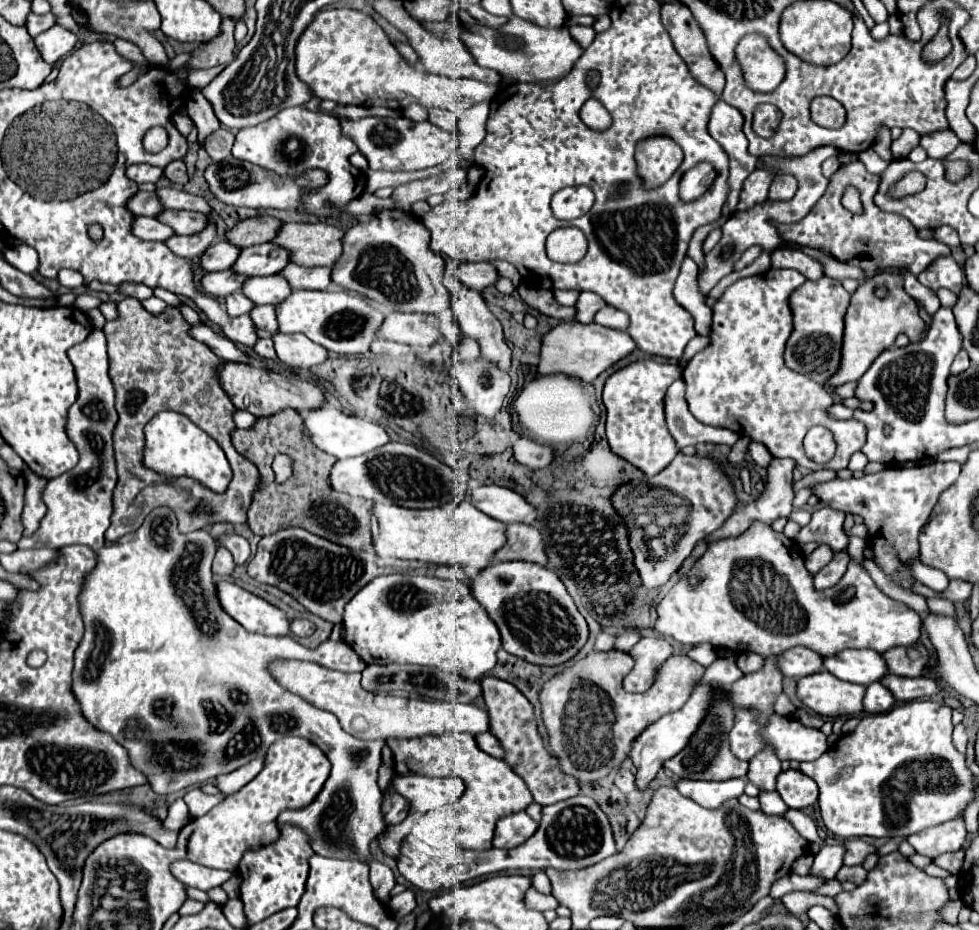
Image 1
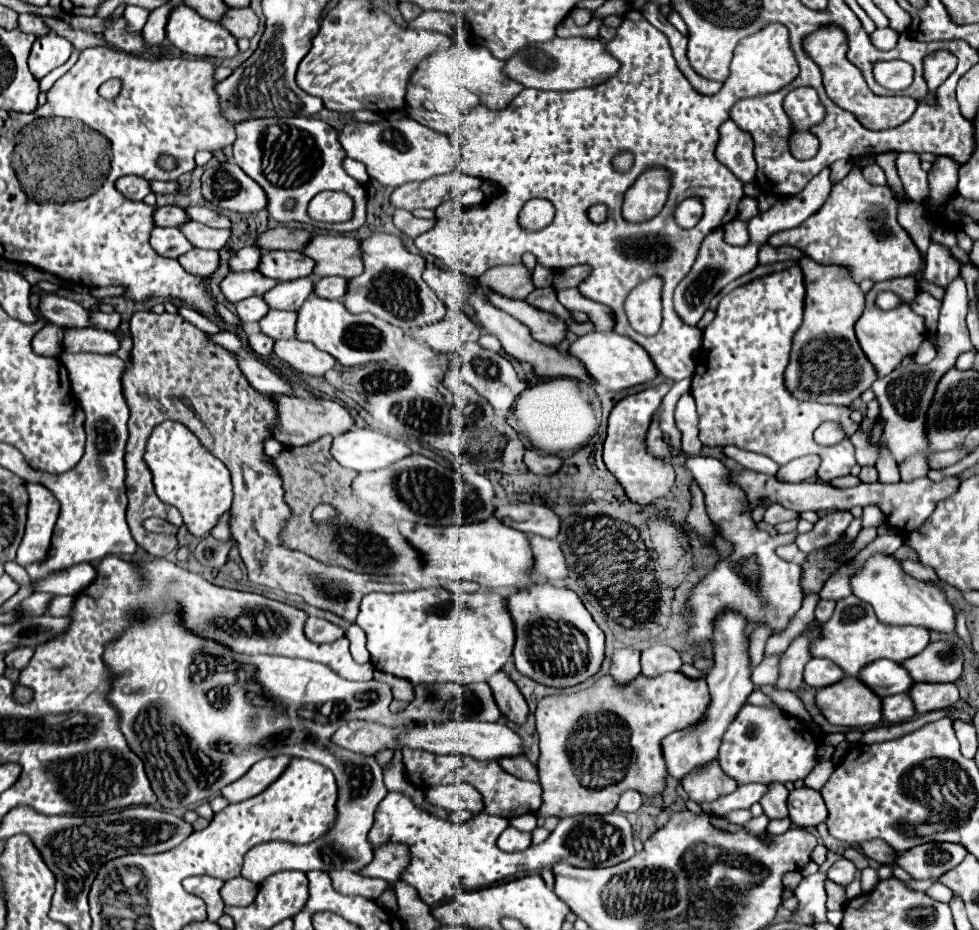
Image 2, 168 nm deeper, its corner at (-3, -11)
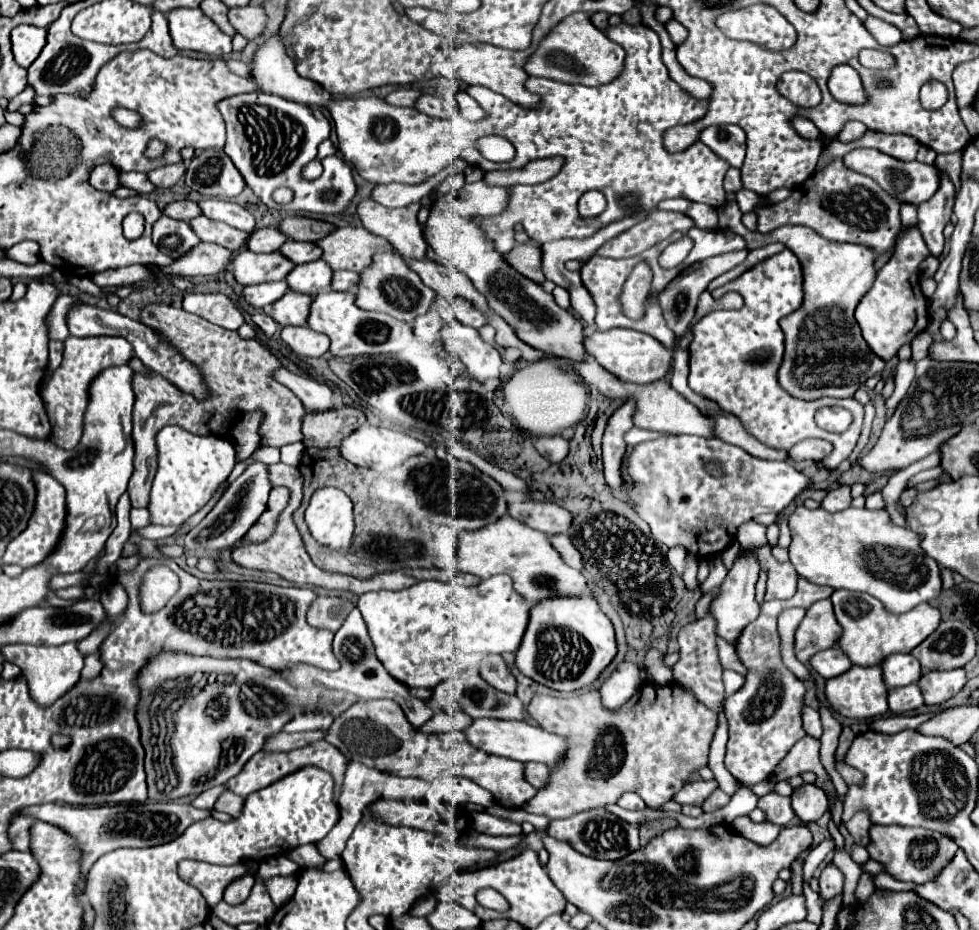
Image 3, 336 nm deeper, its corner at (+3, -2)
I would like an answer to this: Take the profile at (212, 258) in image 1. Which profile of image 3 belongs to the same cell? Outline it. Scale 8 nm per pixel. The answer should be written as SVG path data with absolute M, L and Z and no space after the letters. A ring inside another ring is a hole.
M263 227L251 233L247 241L247 249L255 253L271 253L277 251L283 245L283 241L287 241L287 235L283 235L279 227Z

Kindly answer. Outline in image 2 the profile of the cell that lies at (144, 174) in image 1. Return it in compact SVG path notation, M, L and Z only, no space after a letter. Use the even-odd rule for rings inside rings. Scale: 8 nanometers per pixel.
M123 176L117 180L117 190L129 200L143 200L151 192L151 184L139 176Z

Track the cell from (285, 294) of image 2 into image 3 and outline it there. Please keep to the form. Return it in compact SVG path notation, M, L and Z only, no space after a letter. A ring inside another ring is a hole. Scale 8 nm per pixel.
M317 259L317 261L311 261L311 263L297 265L287 275L287 283L289 283L291 291L317 295L317 293L329 289L331 277L333 277L333 269L323 259Z

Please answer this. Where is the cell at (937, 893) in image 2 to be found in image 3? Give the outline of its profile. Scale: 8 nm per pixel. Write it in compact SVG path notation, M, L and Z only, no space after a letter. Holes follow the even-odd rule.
M879 873L873 877L873 885L875 889L891 889L891 891L910 891L913 890L917 884L897 881L887 873Z

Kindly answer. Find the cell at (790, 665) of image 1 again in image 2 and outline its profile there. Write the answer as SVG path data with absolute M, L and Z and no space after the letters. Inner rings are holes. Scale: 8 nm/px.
M811 658L803 672L803 680L813 688L823 688L829 684L835 684L843 676L845 676L845 672L827 658Z

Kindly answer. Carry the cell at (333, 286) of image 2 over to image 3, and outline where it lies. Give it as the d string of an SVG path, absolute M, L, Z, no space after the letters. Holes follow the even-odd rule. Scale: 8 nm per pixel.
M335 271L333 273L331 289L335 289L335 291L357 291L357 285L359 285L359 273L353 273L353 271Z

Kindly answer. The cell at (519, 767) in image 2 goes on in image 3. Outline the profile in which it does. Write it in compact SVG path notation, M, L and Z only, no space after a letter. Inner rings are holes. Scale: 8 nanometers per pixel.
M527 763L525 765L525 779L535 787L535 789L539 789L539 787L545 787L545 783L547 783L547 775L549 775L549 767L547 765L543 765L543 763Z

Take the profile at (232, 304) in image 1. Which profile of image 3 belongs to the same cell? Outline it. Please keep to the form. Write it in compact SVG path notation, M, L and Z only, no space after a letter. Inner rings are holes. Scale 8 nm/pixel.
M275 281L275 283L259 283L259 285L247 285L245 287L245 301L255 307L255 309L263 309L265 305L275 303L277 299L281 299L285 293L289 291L287 281Z

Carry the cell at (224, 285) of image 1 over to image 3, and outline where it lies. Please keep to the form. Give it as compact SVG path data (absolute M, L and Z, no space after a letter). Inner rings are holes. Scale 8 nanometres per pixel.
M245 249L233 259L233 275L241 285L265 283L267 279L281 281L287 277L287 273L291 273L293 267L295 263L291 263L279 251L253 253Z

